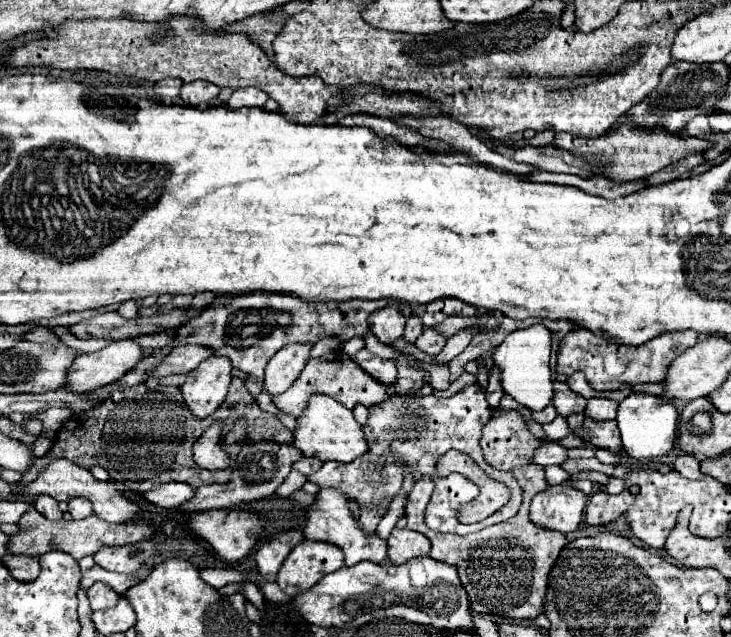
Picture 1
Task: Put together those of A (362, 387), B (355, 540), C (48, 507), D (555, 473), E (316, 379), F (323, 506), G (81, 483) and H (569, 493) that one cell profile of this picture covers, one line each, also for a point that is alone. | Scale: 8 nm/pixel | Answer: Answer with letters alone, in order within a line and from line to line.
A E
B F
C
D
G
H

